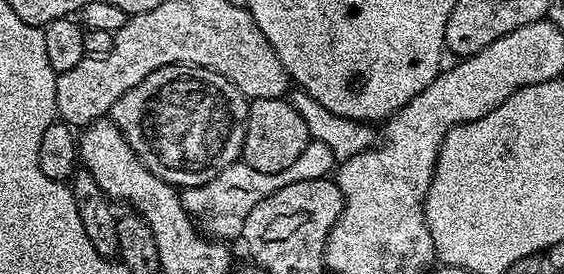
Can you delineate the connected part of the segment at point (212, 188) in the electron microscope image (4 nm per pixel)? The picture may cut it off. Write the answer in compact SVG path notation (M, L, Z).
M312 140L305 148L305 152L301 152L301 156L297 156L297 160L293 160L293 164L285 168L285 172L273 172L272 174L257 172L257 168L249 168L249 164L240 160L229 168L225 168L217 176L213 176L213 180L200 186L186 187L181 194L183 207L187 210L192 222L206 237L212 240L238 239L243 233L245 216L249 216L249 212L253 212L253 208L257 208L257 204L265 200L265 196L273 196L273 192L297 180L317 180L328 177L336 166L334 152L329 146Z

